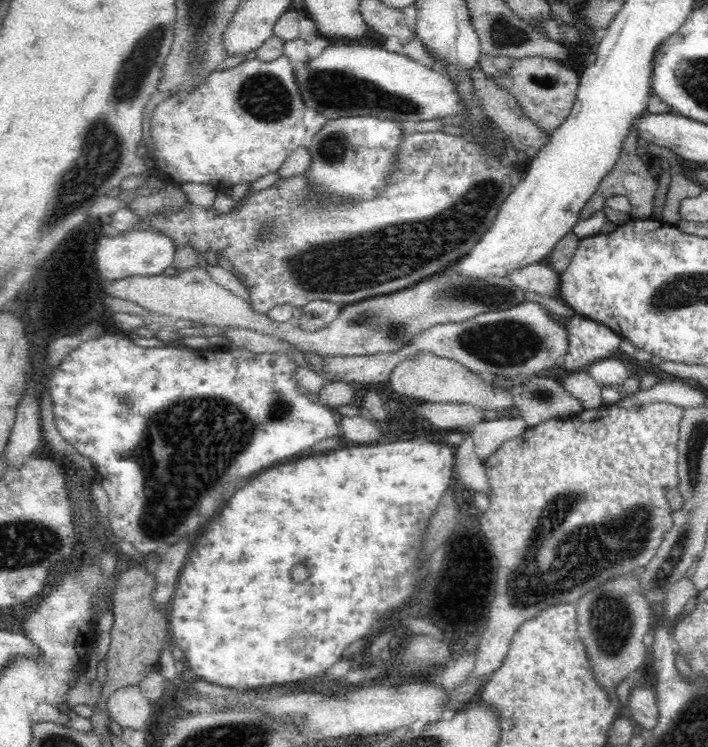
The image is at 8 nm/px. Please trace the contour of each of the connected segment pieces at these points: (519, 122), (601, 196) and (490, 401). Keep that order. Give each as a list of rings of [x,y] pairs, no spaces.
[[[478,64],[474,65],[472,69],[471,80],[472,87],[474,87],[478,99],[482,101],[482,107],[486,110],[484,116],[488,116],[490,121],[496,123],[500,131],[509,137],[510,143],[517,152],[526,152],[530,159],[534,159],[539,154],[538,151],[542,151],[543,147],[546,147],[549,134],[546,134],[540,126],[527,118],[520,109],[518,102],[506,90],[499,89],[499,86],[496,86],[495,82],[490,80],[490,77],[486,77],[486,74],[482,73],[482,69],[478,68]]]
[[[631,126],[629,134],[626,135],[626,140],[624,140],[623,150],[618,163],[604,176],[604,180],[598,184],[598,190],[590,196],[590,200],[580,210],[579,218],[581,220],[588,220],[595,212],[605,207],[604,204],[606,204],[606,200],[610,196],[616,196],[618,194],[629,198],[631,204],[631,220],[651,218],[652,198],[656,194],[656,180],[648,172],[648,168],[642,162],[642,158],[637,156],[637,140],[636,129]]]
[[[416,352],[410,359],[402,361],[389,374],[387,380],[392,392],[400,397],[426,402],[470,403],[481,409],[516,413],[513,406],[513,396],[510,393],[496,387],[496,385],[490,385],[490,382],[485,378],[476,376],[468,369],[464,369],[458,362],[429,354],[429,352]]]

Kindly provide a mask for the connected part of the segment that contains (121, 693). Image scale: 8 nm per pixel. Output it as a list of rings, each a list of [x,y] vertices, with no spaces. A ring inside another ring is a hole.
[[[139,685],[117,689],[108,698],[108,710],[121,727],[142,731],[150,718],[151,704],[140,693]]]

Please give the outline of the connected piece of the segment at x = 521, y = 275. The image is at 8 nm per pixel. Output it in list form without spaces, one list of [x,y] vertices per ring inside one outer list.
[[[548,262],[530,264],[524,268],[512,270],[506,277],[524,292],[556,297],[555,292],[558,289],[559,278]]]

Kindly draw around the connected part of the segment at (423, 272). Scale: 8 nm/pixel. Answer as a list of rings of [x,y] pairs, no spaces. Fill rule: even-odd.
[[[416,131],[415,133],[402,136],[402,143],[399,144],[399,150],[396,151],[395,158],[392,159],[390,168],[388,168],[386,178],[383,179],[383,187],[380,187],[379,191],[376,192],[374,198],[372,198],[372,202],[342,204],[342,206],[338,204],[338,206],[324,206],[324,208],[314,208],[314,210],[298,208],[300,200],[304,198],[306,184],[304,184],[302,176],[296,176],[296,178],[290,178],[290,180],[276,181],[276,184],[273,184],[272,188],[268,188],[268,190],[263,189],[260,194],[256,194],[256,196],[252,196],[248,200],[242,200],[236,210],[228,212],[222,218],[216,218],[216,214],[214,214],[212,208],[208,212],[204,212],[202,208],[196,208],[192,204],[190,208],[182,210],[180,214],[166,212],[166,216],[152,216],[148,228],[154,228],[155,232],[169,236],[176,246],[192,244],[193,248],[196,248],[196,252],[197,250],[206,252],[208,248],[212,248],[214,252],[222,252],[232,262],[232,266],[238,270],[238,274],[242,274],[242,282],[248,286],[248,292],[250,292],[250,298],[252,298],[252,306],[256,308],[254,312],[266,314],[268,310],[274,306],[278,306],[278,304],[290,304],[294,308],[300,308],[306,306],[312,300],[327,300],[348,305],[360,302],[360,300],[366,300],[366,298],[382,296],[382,294],[404,290],[404,288],[413,285],[420,285],[430,276],[440,274],[443,270],[450,268],[465,254],[468,254],[468,251],[480,240],[480,237],[490,229],[490,226],[492,226],[494,220],[497,218],[502,203],[508,198],[508,194],[512,190],[512,168],[509,167],[509,164],[501,164],[492,154],[487,154],[484,150],[479,150],[478,146],[474,146],[472,142],[467,142],[462,137],[443,132],[425,133]],[[432,218],[434,218],[434,230],[438,230],[438,238],[434,240],[434,244],[430,242],[430,246],[422,248],[424,236],[418,230],[426,230],[426,222],[432,220]]]

